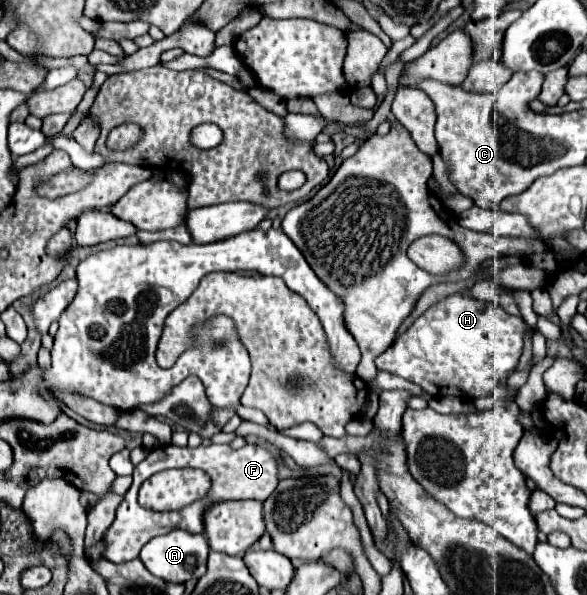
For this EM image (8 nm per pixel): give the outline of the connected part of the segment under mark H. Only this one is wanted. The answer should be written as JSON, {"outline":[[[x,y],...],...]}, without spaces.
{"outline":[[[453,293],[431,305],[423,315],[419,315],[413,325],[403,335],[399,335],[385,353],[375,359],[375,365],[377,369],[401,375],[403,379],[417,383],[433,397],[453,395],[469,401],[475,397],[491,395],[493,389],[499,383],[503,385],[507,381],[507,375],[515,369],[523,351],[523,331],[527,327],[521,317],[513,317],[505,313],[505,309],[501,309],[499,315],[497,309],[501,307],[495,305],[495,309],[491,309],[491,303],[487,301],[479,301],[463,293]]]}

